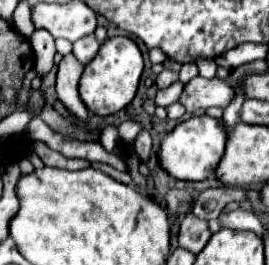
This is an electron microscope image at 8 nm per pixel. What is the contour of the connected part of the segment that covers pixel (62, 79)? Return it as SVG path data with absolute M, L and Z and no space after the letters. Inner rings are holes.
M72 53L64 55L64 59L58 65L58 79L56 79L56 93L58 99L64 103L64 107L80 121L88 121L88 109L84 107L80 95L78 95L78 81L84 71L84 65L74 59Z

